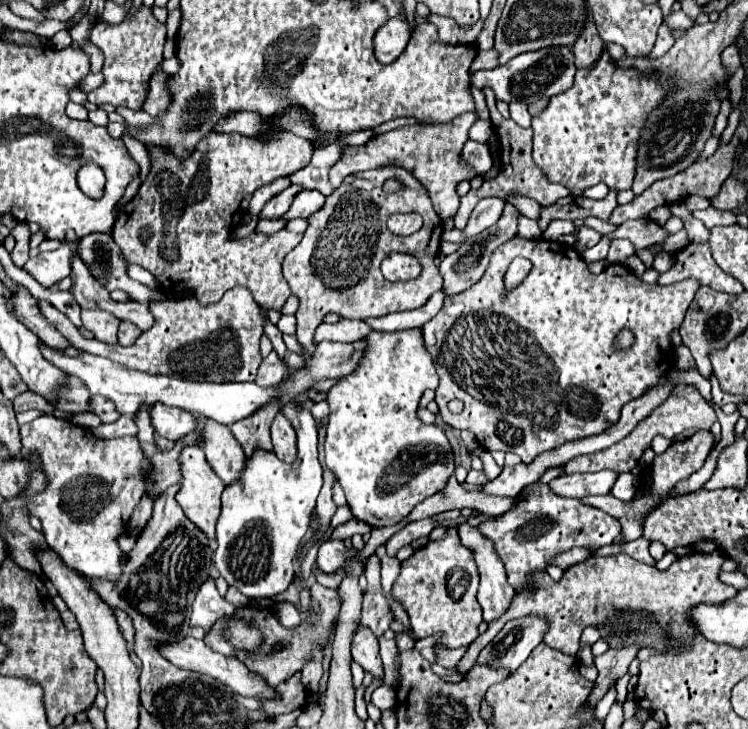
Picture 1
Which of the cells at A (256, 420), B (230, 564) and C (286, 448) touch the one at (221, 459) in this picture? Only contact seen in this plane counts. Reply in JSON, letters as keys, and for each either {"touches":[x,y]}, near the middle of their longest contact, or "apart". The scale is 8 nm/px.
{"A":{"touches":[237,441]},"B":{"touches":[240,474]},"C":"apart"}

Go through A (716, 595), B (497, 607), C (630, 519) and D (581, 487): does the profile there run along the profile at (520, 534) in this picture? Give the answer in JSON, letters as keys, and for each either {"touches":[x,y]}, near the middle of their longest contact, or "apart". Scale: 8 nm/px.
{"A":{"touches":[528,577]},"B":{"touches":[499,556]},"C":{"touches":[604,512]},"D":{"touches":[561,496]}}

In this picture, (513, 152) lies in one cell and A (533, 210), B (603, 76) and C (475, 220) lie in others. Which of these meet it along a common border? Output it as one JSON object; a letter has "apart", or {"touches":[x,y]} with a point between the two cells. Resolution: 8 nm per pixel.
{"A":{"touches":[514,194]},"B":{"touches":[541,168]},"C":{"touches":[478,202]}}

